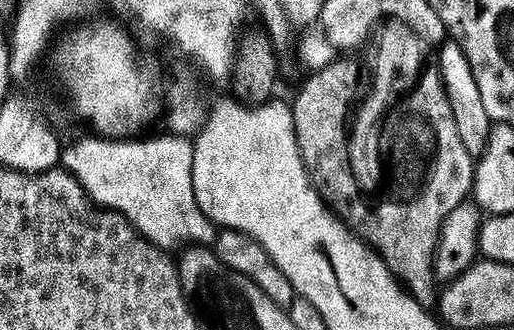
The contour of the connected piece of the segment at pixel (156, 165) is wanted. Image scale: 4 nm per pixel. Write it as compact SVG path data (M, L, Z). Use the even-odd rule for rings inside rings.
M98 134L90 135L81 137L80 140L69 145L68 148L66 145L61 152L61 164L72 176L77 178L77 182L83 187L83 191L87 193L87 199L91 201L92 205L104 210L119 212L150 244L154 244L160 250L172 250L171 248L175 247L175 249L178 249L180 246L190 245L192 242L199 246L207 246L214 241L217 231L216 225L212 224L208 216L197 206L197 198L193 190L193 150L195 146L188 137L162 134L163 136L151 136L148 140L139 140L143 138L104 138Z

